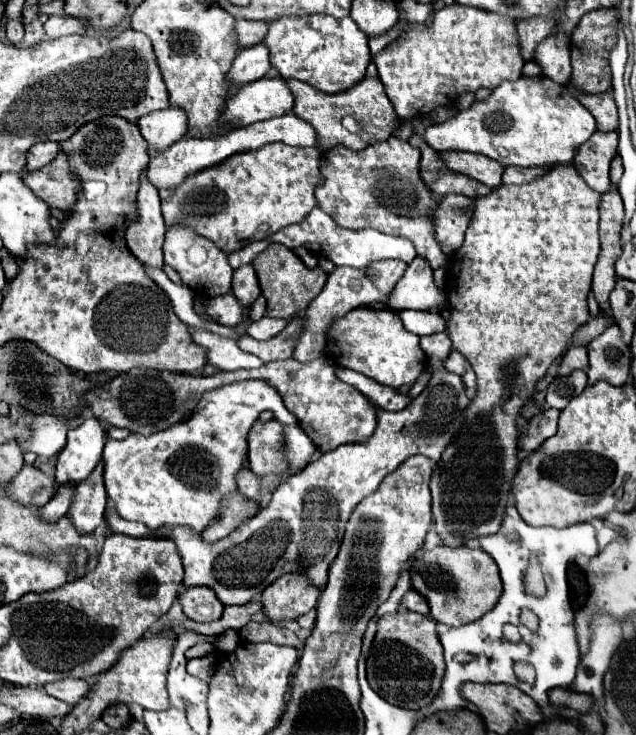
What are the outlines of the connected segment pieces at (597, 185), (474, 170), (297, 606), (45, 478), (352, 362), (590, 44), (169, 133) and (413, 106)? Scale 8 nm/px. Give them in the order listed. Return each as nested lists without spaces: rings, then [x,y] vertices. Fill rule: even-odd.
[[[595,131],[593,137],[585,145],[581,145],[577,157],[573,159],[573,167],[577,169],[577,173],[597,193],[605,193],[611,189],[609,163],[617,155],[617,139],[617,131]]]
[[[441,151],[439,157],[443,159],[443,163],[453,171],[453,173],[461,173],[467,177],[473,177],[489,187],[499,187],[501,185],[501,175],[503,175],[503,167],[497,165],[497,161],[485,157],[485,155],[477,155],[477,153],[465,153],[465,151]]]
[[[287,573],[263,591],[261,603],[269,621],[289,623],[311,611],[317,605],[319,593],[303,575]]]
[[[25,465],[21,473],[7,485],[7,493],[21,505],[43,507],[53,497],[55,485],[55,477],[41,473],[33,465]]]
[[[357,307],[335,319],[327,331],[327,349],[325,357],[339,367],[353,369],[363,373],[377,383],[389,387],[405,387],[413,385],[421,371],[427,367],[427,357],[419,345],[419,335],[409,333],[399,315],[389,309],[371,309]]]
[[[599,9],[589,11],[581,17],[579,25],[571,33],[571,65],[573,75],[571,83],[579,91],[587,93],[605,93],[611,87],[611,67],[609,67],[609,53],[617,43],[617,25],[619,25],[619,11],[617,9]]]
[[[163,109],[157,113],[149,113],[145,117],[139,119],[137,123],[143,139],[157,151],[165,151],[169,145],[173,145],[175,141],[179,141],[185,135],[187,129],[187,121],[185,121],[185,113],[181,113],[179,109]]]
[[[459,3],[447,5],[435,13],[431,27],[415,27],[405,33],[405,37],[389,43],[375,57],[375,65],[379,69],[379,79],[385,85],[385,93],[393,103],[397,115],[401,119],[413,119],[431,113],[433,109],[451,107],[461,93],[477,91],[477,89],[495,89],[503,81],[515,81],[521,77],[523,57],[519,53],[519,41],[515,31],[515,21],[509,17],[501,17],[491,11],[465,7]]]

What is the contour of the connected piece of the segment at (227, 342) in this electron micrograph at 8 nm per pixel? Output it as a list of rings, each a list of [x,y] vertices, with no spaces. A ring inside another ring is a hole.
[[[191,327],[193,339],[207,347],[209,363],[215,365],[219,371],[237,371],[237,369],[257,369],[263,361],[255,355],[249,355],[237,347],[235,339],[223,339],[211,331],[201,331]]]

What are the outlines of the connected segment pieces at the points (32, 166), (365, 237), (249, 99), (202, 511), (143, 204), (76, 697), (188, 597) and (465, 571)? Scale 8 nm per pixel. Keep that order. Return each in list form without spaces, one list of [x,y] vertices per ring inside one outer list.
[[[45,141],[45,143],[33,145],[33,149],[29,149],[29,157],[27,157],[27,171],[41,169],[49,161],[53,161],[57,157],[57,153],[59,153],[59,143],[55,143],[55,141]]]
[[[315,207],[309,217],[301,223],[295,223],[295,225],[289,225],[287,229],[281,229],[279,233],[263,239],[263,241],[257,241],[257,243],[251,243],[235,253],[229,255],[229,265],[233,269],[239,269],[247,263],[251,263],[261,251],[265,251],[271,243],[281,243],[289,249],[295,249],[295,247],[307,247],[311,253],[319,255],[319,257],[325,257],[325,259],[331,259],[335,265],[347,265],[347,267],[367,267],[369,263],[377,261],[377,259],[401,259],[405,263],[411,263],[415,259],[415,247],[409,239],[405,237],[393,237],[393,235],[385,235],[381,231],[373,231],[373,229],[359,229],[359,231],[347,231],[343,227],[339,227],[321,207]]]
[[[263,77],[243,85],[227,101],[221,121],[229,121],[235,127],[251,125],[291,113],[293,103],[293,93],[283,77]]]
[[[249,379],[205,393],[189,419],[165,431],[153,433],[149,437],[129,435],[123,441],[109,439],[103,449],[105,487],[115,511],[127,521],[149,525],[151,531],[157,531],[163,525],[185,525],[193,533],[201,533],[215,517],[219,517],[221,501],[237,491],[235,475],[243,469],[243,461],[247,459],[247,433],[263,411],[273,411],[275,419],[279,419],[283,425],[297,423],[297,417],[287,411],[281,395],[269,383]]]
[[[145,173],[141,177],[137,209],[139,209],[139,219],[131,223],[125,233],[127,247],[141,263],[161,269],[166,226],[165,221],[161,219],[161,205],[159,205],[157,189],[149,185]]]
[[[61,679],[45,685],[45,691],[55,699],[61,699],[69,705],[77,705],[89,691],[89,683],[85,679]]]
[[[191,587],[183,589],[179,595],[179,601],[183,605],[183,613],[193,621],[215,621],[223,615],[223,603],[217,599],[213,589],[209,587]]]
[[[439,545],[431,551],[429,561],[431,573],[411,573],[411,581],[413,589],[427,597],[435,621],[451,627],[461,627],[481,619],[487,611],[491,611],[497,605],[503,593],[501,577],[493,557],[489,557],[489,553],[485,553],[483,549],[471,549],[467,545],[449,549]]]

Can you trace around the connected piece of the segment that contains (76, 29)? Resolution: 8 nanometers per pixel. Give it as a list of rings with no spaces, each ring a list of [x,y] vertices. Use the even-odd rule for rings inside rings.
[[[65,15],[63,17],[49,17],[49,21],[43,23],[43,29],[49,39],[71,35],[71,33],[85,33],[83,21],[77,21],[75,17],[65,17]]]

